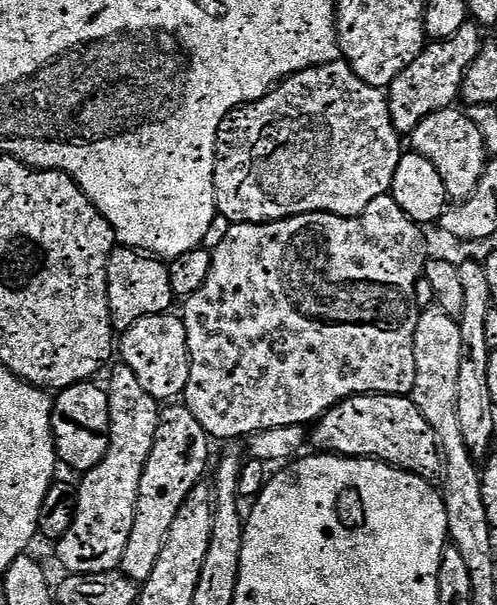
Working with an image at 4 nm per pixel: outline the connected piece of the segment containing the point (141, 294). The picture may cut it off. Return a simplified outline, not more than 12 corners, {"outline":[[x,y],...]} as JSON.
{"outline":[[115,248],[108,267],[114,327],[171,312],[167,262]]}

